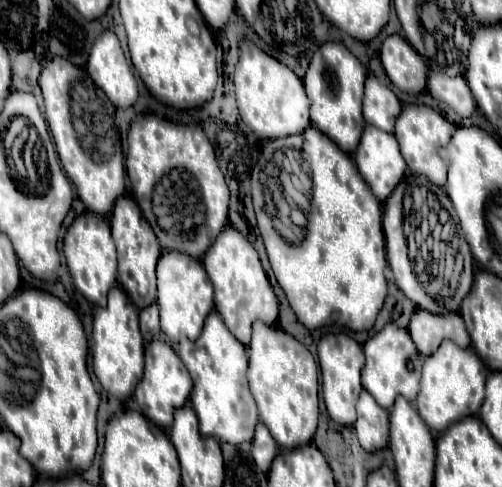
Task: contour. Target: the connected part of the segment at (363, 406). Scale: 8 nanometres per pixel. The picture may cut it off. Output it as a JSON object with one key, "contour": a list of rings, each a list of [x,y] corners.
{"contour":[[[362,389],[358,401],[356,401],[358,419],[354,423],[354,429],[358,433],[360,445],[366,451],[384,449],[388,443],[388,409],[380,409],[376,405],[376,399]]]}

